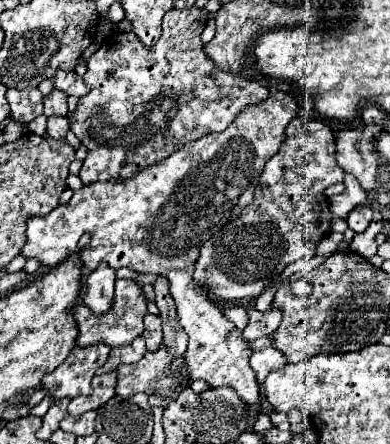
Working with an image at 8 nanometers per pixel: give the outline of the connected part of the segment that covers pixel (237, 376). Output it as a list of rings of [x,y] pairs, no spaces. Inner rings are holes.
[[[277,91],[269,99],[243,109],[225,131],[183,145],[163,165],[153,165],[131,181],[109,181],[75,191],[67,205],[27,221],[27,241],[21,255],[37,259],[45,267],[55,267],[77,251],[83,233],[91,233],[91,243],[83,253],[89,271],[105,261],[111,269],[129,267],[165,277],[177,305],[179,323],[189,335],[191,379],[203,379],[211,387],[229,385],[245,403],[255,405],[259,383],[249,365],[253,349],[207,291],[195,285],[193,269],[201,245],[253,201],[259,175],[283,143],[285,127],[297,111],[299,101],[285,91]]]

